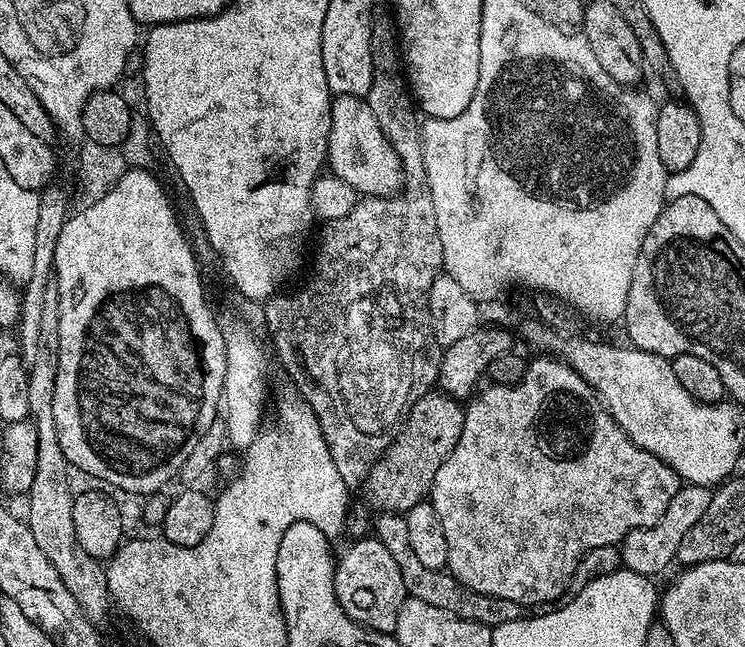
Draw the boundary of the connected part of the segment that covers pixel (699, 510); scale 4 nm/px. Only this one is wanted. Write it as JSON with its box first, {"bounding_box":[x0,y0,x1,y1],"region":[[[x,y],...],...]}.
{"bounding_box":[618,483,713,577],"region":[[[685,483],[681,486],[678,494],[670,498],[670,506],[666,506],[666,514],[662,514],[662,518],[658,518],[654,526],[630,530],[630,534],[626,534],[626,538],[620,541],[618,551],[624,559],[621,560],[623,567],[628,568],[634,574],[659,577],[659,572],[668,563],[671,565],[675,561],[682,537],[694,527],[694,522],[698,522],[698,518],[702,518],[702,514],[706,514],[706,506],[710,506],[712,494],[713,489],[703,484]]]}

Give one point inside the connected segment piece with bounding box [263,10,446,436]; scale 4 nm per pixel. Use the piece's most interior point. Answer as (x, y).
(357, 342)

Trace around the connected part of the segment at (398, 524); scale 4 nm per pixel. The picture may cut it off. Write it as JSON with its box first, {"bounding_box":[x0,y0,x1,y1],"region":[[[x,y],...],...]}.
{"bounding_box":[374,514,526,629],"region":[[[380,514],[377,517],[377,520],[374,520],[375,539],[380,540],[382,546],[386,546],[386,550],[390,550],[390,554],[394,554],[394,562],[398,562],[398,570],[402,570],[405,593],[411,599],[426,602],[430,606],[438,606],[438,610],[446,610],[458,618],[485,624],[490,629],[502,626],[506,622],[525,619],[526,608],[523,604],[510,602],[510,598],[494,598],[482,594],[478,590],[470,590],[447,570],[426,570],[426,566],[422,566],[422,562],[414,555],[414,549],[410,546],[410,538],[406,535],[406,522],[403,515]]]}

